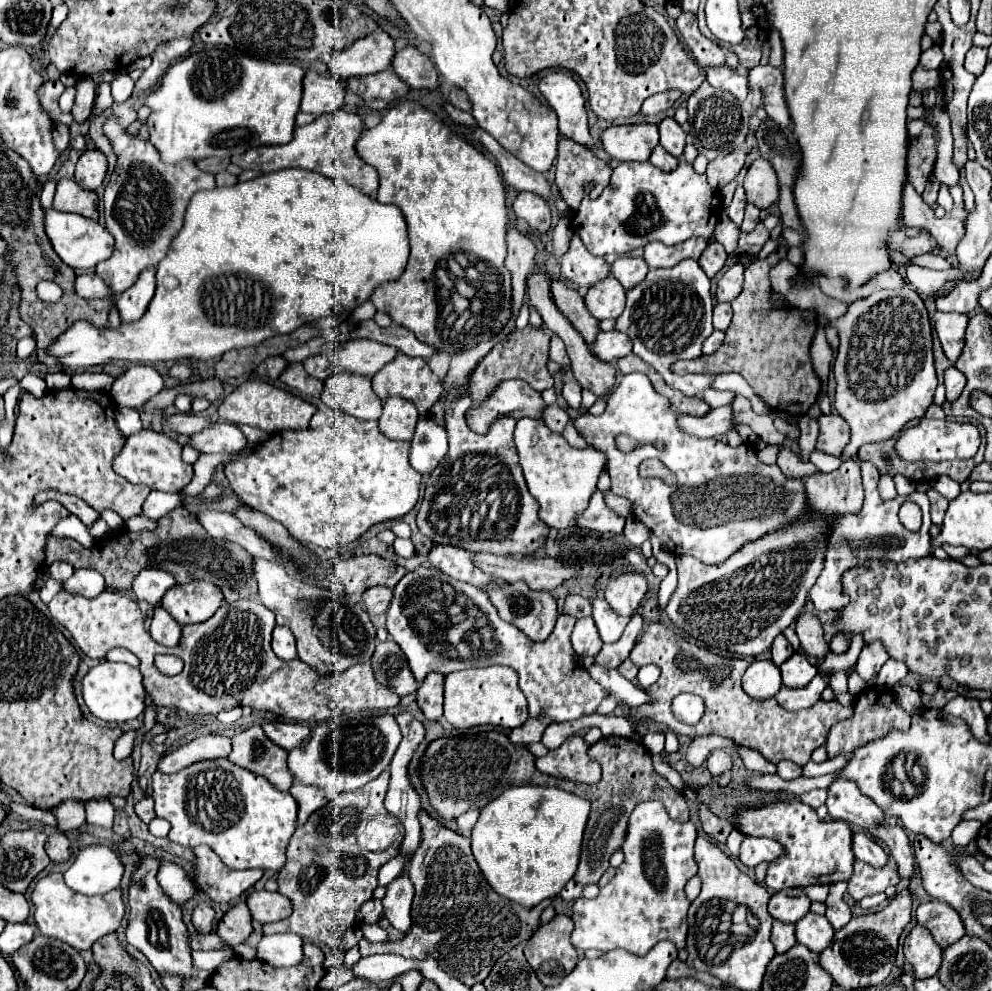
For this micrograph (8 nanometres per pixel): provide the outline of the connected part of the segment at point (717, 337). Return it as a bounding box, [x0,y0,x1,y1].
[703,331,723,355]

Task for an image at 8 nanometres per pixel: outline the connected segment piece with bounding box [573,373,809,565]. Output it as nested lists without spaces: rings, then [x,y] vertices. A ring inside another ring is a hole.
[[[629,373],[623,375],[621,383],[611,391],[607,399],[607,409],[603,415],[593,417],[583,413],[577,417],[575,429],[577,433],[595,449],[603,451],[609,457],[609,477],[611,477],[611,491],[619,497],[627,497],[633,505],[633,515],[657,537],[661,537],[669,551],[675,555],[693,555],[705,565],[717,565],[729,559],[735,551],[739,551],[745,543],[753,543],[779,527],[805,517],[809,509],[805,485],[801,479],[787,479],[777,465],[765,465],[755,457],[753,445],[745,443],[739,447],[729,447],[717,439],[701,439],[687,435],[677,425],[677,413],[671,409],[669,399],[659,395],[653,385],[649,383],[647,375],[643,373]],[[627,433],[629,437],[643,439],[643,445],[631,453],[623,453],[615,445],[615,435]],[[659,439],[665,443],[665,451],[659,451],[651,441]],[[641,457],[655,457],[659,459],[669,471],[677,475],[677,485],[669,487],[661,479],[641,479],[639,477],[639,463]]]

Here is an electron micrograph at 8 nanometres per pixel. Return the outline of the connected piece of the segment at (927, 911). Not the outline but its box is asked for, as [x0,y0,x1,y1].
[917,901,965,949]

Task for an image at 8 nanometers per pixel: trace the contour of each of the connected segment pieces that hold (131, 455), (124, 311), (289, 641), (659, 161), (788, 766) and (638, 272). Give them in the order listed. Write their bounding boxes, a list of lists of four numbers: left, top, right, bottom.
[[113,429,193,493],[117,267,157,321],[273,627,297,661],[649,145,679,171],[777,761,803,779],[611,257,647,289]]

